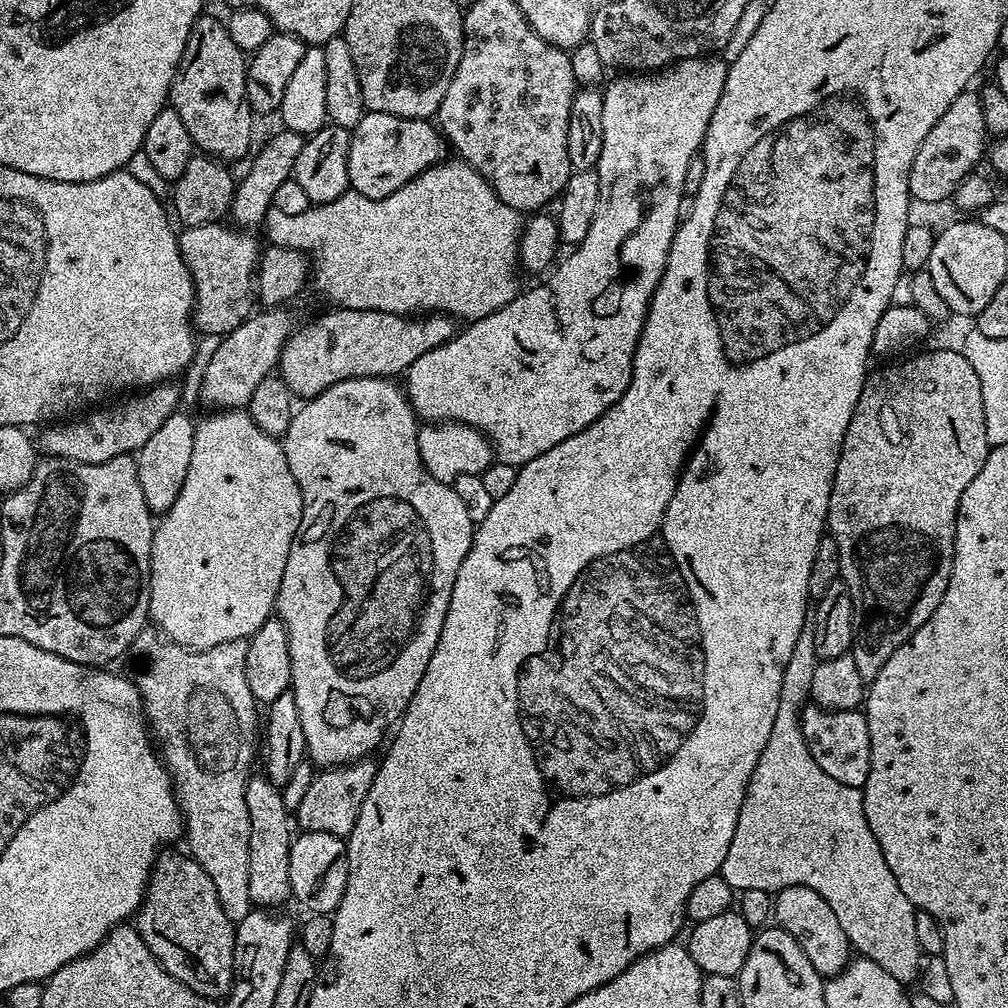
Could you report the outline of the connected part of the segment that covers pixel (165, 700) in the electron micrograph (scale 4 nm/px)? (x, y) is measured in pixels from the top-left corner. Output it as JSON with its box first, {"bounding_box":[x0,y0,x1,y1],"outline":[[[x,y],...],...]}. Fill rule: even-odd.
{"bounding_box":[134,635,258,922],"outline":[[[141,635],[138,641],[138,649],[144,656],[148,656],[148,668],[141,670],[137,676],[134,676],[134,683],[140,690],[140,700],[144,704],[144,719],[148,726],[151,739],[158,749],[158,755],[168,769],[169,776],[172,777],[172,790],[176,797],[176,803],[180,806],[180,815],[182,817],[182,832],[188,836],[188,848],[193,860],[197,860],[210,874],[210,882],[214,882],[214,890],[218,890],[218,902],[222,902],[222,914],[230,918],[233,922],[239,922],[246,918],[248,912],[254,908],[250,898],[250,814],[246,814],[246,786],[248,777],[253,775],[254,768],[252,763],[258,760],[258,716],[256,720],[256,708],[258,702],[250,694],[250,686],[246,686],[246,650],[248,649],[247,640],[231,640],[222,642],[213,648],[202,648],[193,650],[184,648],[180,644],[165,642],[159,635],[148,636]]]}

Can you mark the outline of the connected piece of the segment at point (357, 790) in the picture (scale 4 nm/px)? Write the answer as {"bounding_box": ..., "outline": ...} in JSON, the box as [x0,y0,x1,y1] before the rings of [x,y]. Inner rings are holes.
{"bounding_box":[294,758,377,838],"outline":[[[365,758],[353,764],[317,771],[302,802],[298,802],[298,810],[294,813],[295,823],[297,820],[305,832],[325,832],[341,838],[348,837],[354,830],[354,822],[358,822],[358,810],[362,810],[362,802],[370,790],[370,782],[374,782],[377,767],[375,759]]]}

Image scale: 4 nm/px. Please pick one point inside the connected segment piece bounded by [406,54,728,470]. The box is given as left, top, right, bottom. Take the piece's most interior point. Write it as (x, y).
(538, 371)

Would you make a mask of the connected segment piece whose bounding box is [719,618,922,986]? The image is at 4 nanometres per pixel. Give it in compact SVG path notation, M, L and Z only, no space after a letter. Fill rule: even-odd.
M809 618L802 626L802 634L794 651L790 653L790 662L786 662L778 714L774 714L774 726L770 729L770 742L766 742L762 749L758 766L754 766L754 774L748 783L742 810L738 814L738 826L734 830L730 850L726 850L719 875L737 893L766 890L775 894L786 886L810 886L810 890L826 898L830 910L834 910L838 922L842 922L842 930L846 930L849 945L855 951L857 948L860 951L857 953L863 959L878 962L878 966L882 966L886 974L898 978L900 984L915 985L922 969L922 953L914 930L914 918L918 909L912 905L910 898L906 898L906 894L902 894L894 873L890 871L890 866L886 866L886 858L882 858L882 846L878 846L878 838L874 838L874 830L870 830L870 822L866 822L863 791L830 778L830 774L826 774L826 770L822 770L822 766L814 762L804 741L800 714L802 705L812 695L817 663L814 622Z

